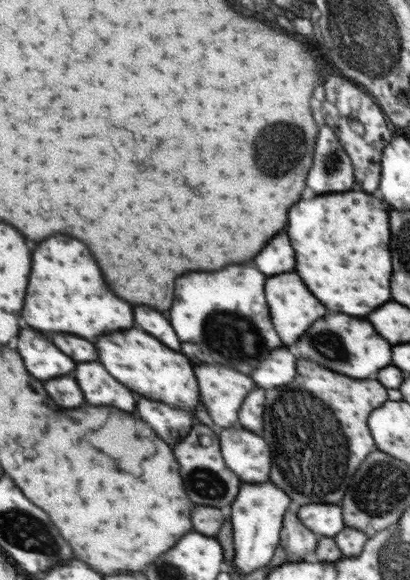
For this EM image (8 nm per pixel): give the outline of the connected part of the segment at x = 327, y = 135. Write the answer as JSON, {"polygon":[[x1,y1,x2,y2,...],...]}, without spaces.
{"polygon":[[330,123,317,124,320,126,318,140,316,141,316,166,312,166,312,174,308,174,308,186,316,192,316,194,326,194,326,192,346,192,352,191,354,184,358,180,354,180,354,164,350,164,351,157,347,153,345,147,339,141,336,130]]}

